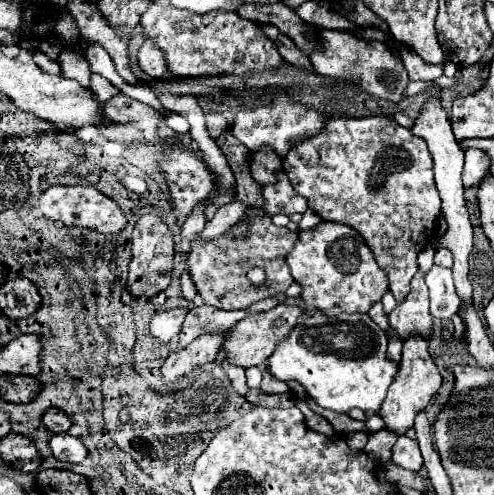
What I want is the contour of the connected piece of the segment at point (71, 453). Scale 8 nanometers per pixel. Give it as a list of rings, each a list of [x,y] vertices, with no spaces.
[[[69,434],[51,436],[49,448],[51,448],[51,454],[57,460],[63,460],[63,462],[79,464],[87,458],[87,448],[81,444],[81,438],[75,438],[75,436],[69,436]]]

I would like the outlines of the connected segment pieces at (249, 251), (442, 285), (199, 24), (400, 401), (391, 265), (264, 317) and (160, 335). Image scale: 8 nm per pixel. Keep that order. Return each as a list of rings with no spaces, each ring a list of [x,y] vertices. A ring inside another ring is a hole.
[[[253,220],[253,232],[249,232],[249,240],[245,240],[245,244],[229,244],[229,248],[221,248],[221,240],[225,240],[225,234],[207,244],[201,244],[197,238],[187,256],[189,272],[193,274],[193,282],[205,304],[221,310],[231,310],[231,306],[251,306],[253,302],[285,292],[293,284],[289,266],[285,266],[285,252],[293,248],[297,232],[279,228],[271,220]],[[255,266],[263,268],[267,274],[265,282],[259,286],[247,280],[247,272]]]
[[[433,266],[429,270],[429,274],[425,276],[425,284],[429,288],[431,314],[439,320],[453,318],[457,314],[461,298],[455,292],[451,270],[441,268],[441,266]]]
[[[153,2],[139,20],[143,36],[155,40],[167,60],[167,70],[175,78],[195,78],[223,72],[249,72],[249,70],[277,70],[281,68],[279,56],[273,56],[273,44],[269,44],[269,60],[265,60],[265,34],[259,24],[239,18],[233,10],[211,10],[195,14],[179,10],[175,6],[163,6]]]
[[[415,336],[405,340],[403,358],[399,362],[399,372],[395,374],[395,380],[389,386],[387,398],[377,412],[385,422],[385,430],[401,436],[409,428],[413,428],[417,412],[421,412],[429,404],[431,396],[439,390],[439,386],[441,386],[441,374],[429,356],[429,342],[425,338],[415,338]]]
[[[369,116],[369,118],[333,118],[329,120],[327,128],[323,128],[321,136],[315,136],[295,148],[291,148],[287,152],[287,156],[283,158],[285,162],[285,168],[287,168],[287,176],[289,180],[293,182],[293,188],[307,198],[307,204],[309,208],[321,216],[323,220],[333,220],[333,222],[343,222],[343,224],[349,224],[351,228],[355,228],[357,232],[361,232],[361,236],[367,240],[367,244],[373,248],[373,254],[377,256],[377,262],[381,264],[381,268],[387,272],[389,276],[389,282],[391,282],[391,292],[397,300],[397,304],[401,304],[405,300],[405,296],[409,294],[409,284],[411,284],[411,278],[417,274],[417,254],[421,250],[427,248],[427,244],[431,244],[431,238],[437,234],[435,232],[435,226],[437,226],[437,218],[439,218],[439,212],[441,212],[441,200],[437,200],[437,188],[435,188],[435,180],[433,180],[433,158],[431,158],[431,152],[425,144],[425,140],[413,136],[407,128],[401,128],[397,126],[393,120],[389,120],[389,116]]]
[[[279,304],[269,312],[259,312],[259,314],[249,314],[241,324],[237,324],[231,332],[227,332],[225,342],[223,342],[223,350],[225,350],[225,362],[233,364],[233,366],[241,366],[241,368],[263,368],[265,360],[269,358],[269,352],[273,350],[273,344],[277,344],[277,340],[281,336],[287,336],[289,328],[293,328],[293,324],[297,324],[297,320],[301,318],[301,308],[299,306],[287,306],[287,304]]]
[[[179,306],[173,310],[161,310],[151,318],[151,324],[147,328],[147,334],[159,342],[159,344],[171,344],[177,340],[179,332],[181,332],[181,324],[187,316],[189,308],[187,306]]]

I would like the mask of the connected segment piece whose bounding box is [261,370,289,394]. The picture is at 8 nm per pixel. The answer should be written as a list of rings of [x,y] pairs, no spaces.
[[[263,370],[263,382],[261,382],[261,390],[263,390],[265,394],[283,394],[283,392],[287,392],[287,390],[289,390],[289,386],[287,386],[285,382],[275,380],[273,376],[269,376],[269,374],[267,374],[267,370]]]

